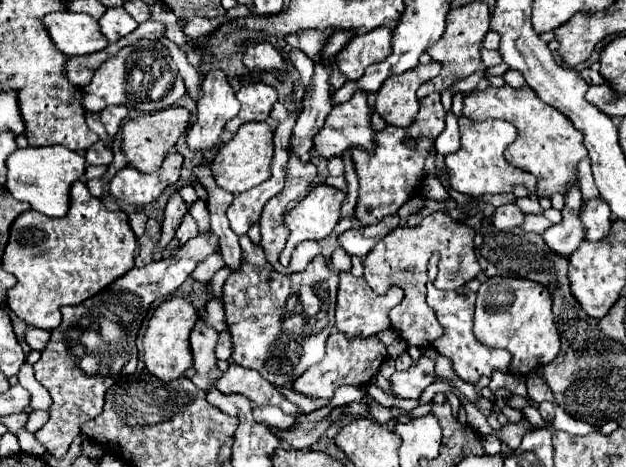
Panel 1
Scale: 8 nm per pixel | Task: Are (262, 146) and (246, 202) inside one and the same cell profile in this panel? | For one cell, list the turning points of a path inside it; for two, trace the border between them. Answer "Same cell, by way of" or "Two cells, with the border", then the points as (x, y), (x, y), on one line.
Two cells, with the border (234, 196), (262, 185), (271, 176), (270, 166), (274, 157), (274, 130)

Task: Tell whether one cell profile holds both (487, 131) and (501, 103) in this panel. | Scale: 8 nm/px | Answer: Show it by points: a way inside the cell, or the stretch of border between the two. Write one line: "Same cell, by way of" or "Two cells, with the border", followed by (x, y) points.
Two cells, with the border (462, 116), (468, 117), (471, 121), (477, 123), (487, 119), (502, 119), (512, 123), (517, 128), (517, 138), (504, 152), (505, 159), (510, 164)

